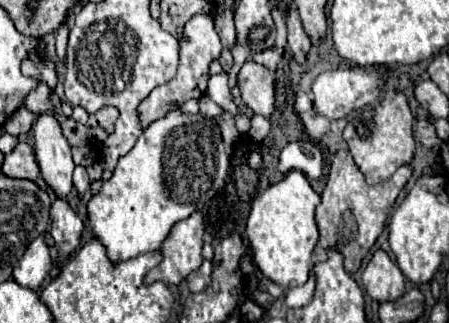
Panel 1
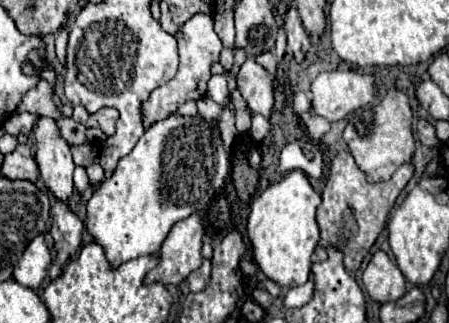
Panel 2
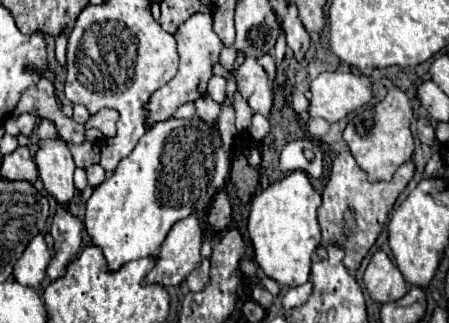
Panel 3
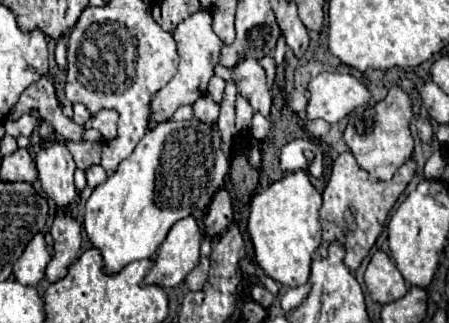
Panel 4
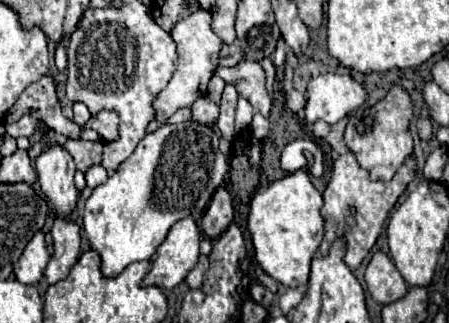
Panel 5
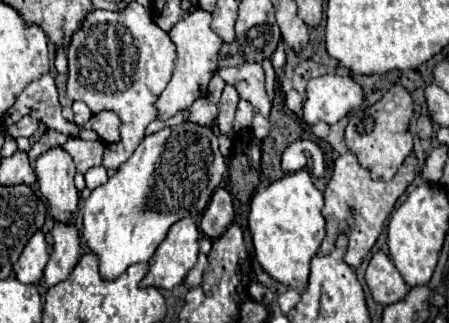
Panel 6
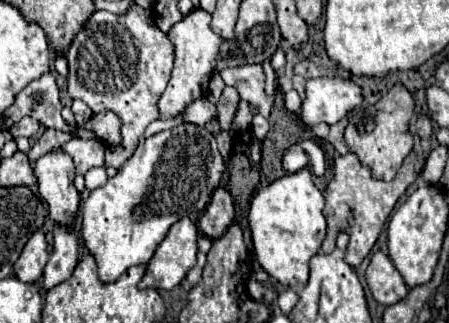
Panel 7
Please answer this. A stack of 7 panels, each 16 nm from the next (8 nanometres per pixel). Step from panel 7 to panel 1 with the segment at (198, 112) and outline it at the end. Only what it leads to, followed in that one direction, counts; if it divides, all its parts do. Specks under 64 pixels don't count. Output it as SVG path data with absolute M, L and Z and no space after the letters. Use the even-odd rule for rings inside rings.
M202 96L202 98L198 100L198 108L200 108L200 114L202 114L206 120L212 120L212 118L216 118L216 116L222 112L222 108L220 108L216 102L212 102L208 96Z

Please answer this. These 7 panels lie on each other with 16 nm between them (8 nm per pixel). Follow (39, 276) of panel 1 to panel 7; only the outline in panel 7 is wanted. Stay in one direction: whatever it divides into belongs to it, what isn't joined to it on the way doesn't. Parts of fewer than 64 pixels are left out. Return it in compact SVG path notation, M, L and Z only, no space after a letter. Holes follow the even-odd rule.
M38 228L28 244L22 248L20 258L14 264L14 272L22 282L36 282L42 276L42 270L48 262L48 250L46 250L46 238L44 230Z

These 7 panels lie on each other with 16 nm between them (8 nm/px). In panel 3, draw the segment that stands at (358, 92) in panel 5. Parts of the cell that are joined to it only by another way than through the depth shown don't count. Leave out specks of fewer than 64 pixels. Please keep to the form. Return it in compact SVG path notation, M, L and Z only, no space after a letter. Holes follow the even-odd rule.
M322 72L310 82L310 118L338 122L352 110L370 102L370 78L352 72Z

